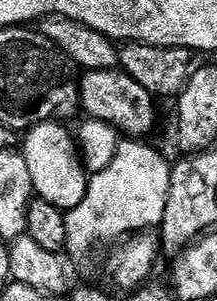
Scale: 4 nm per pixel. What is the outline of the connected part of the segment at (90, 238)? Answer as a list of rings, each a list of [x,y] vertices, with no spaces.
[[[141,140],[118,141],[117,151],[107,168],[89,179],[89,187],[79,205],[65,214],[67,254],[85,258],[100,242],[116,243],[138,232],[160,227],[167,208],[170,163]]]

